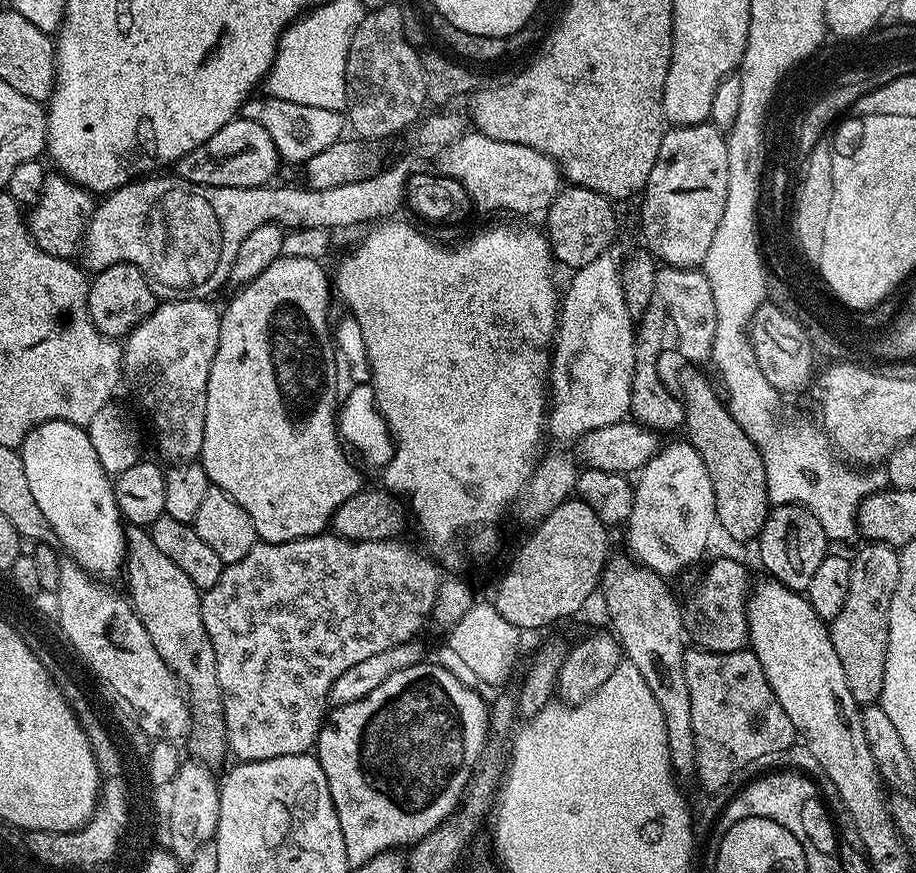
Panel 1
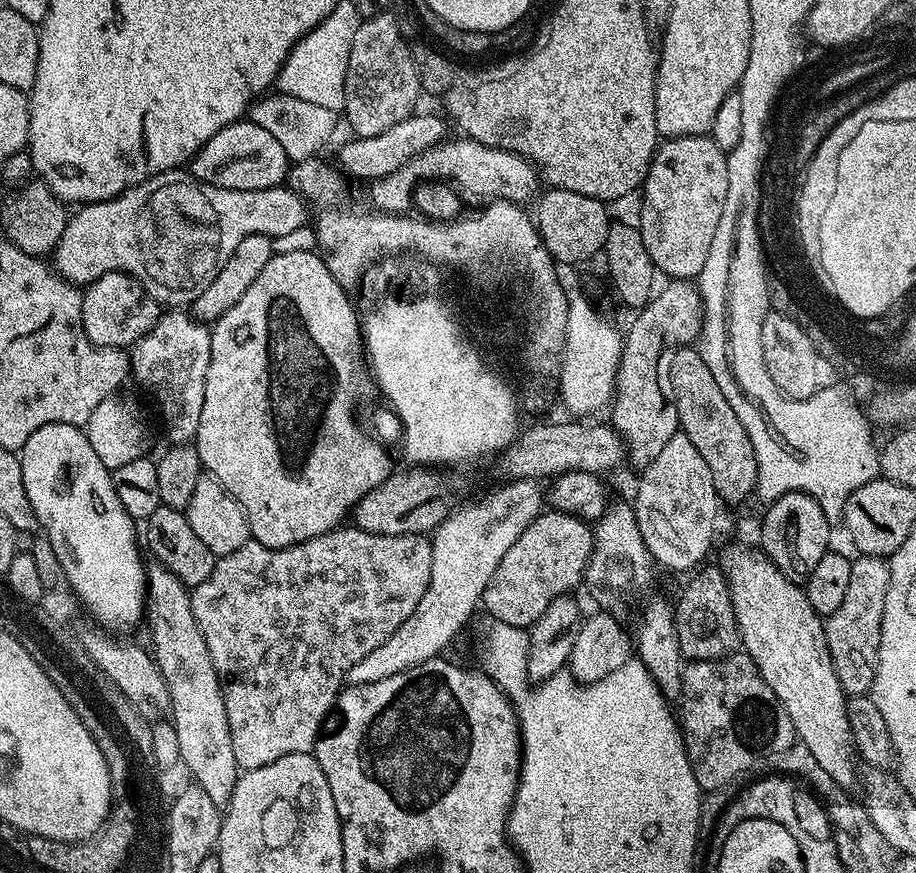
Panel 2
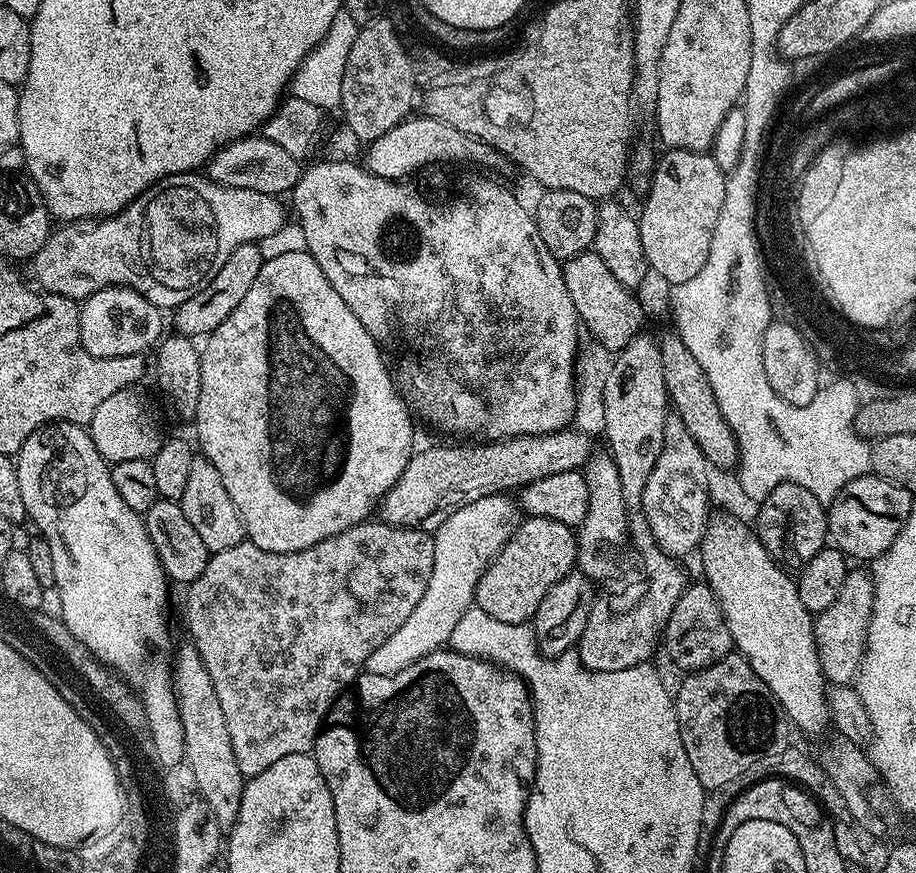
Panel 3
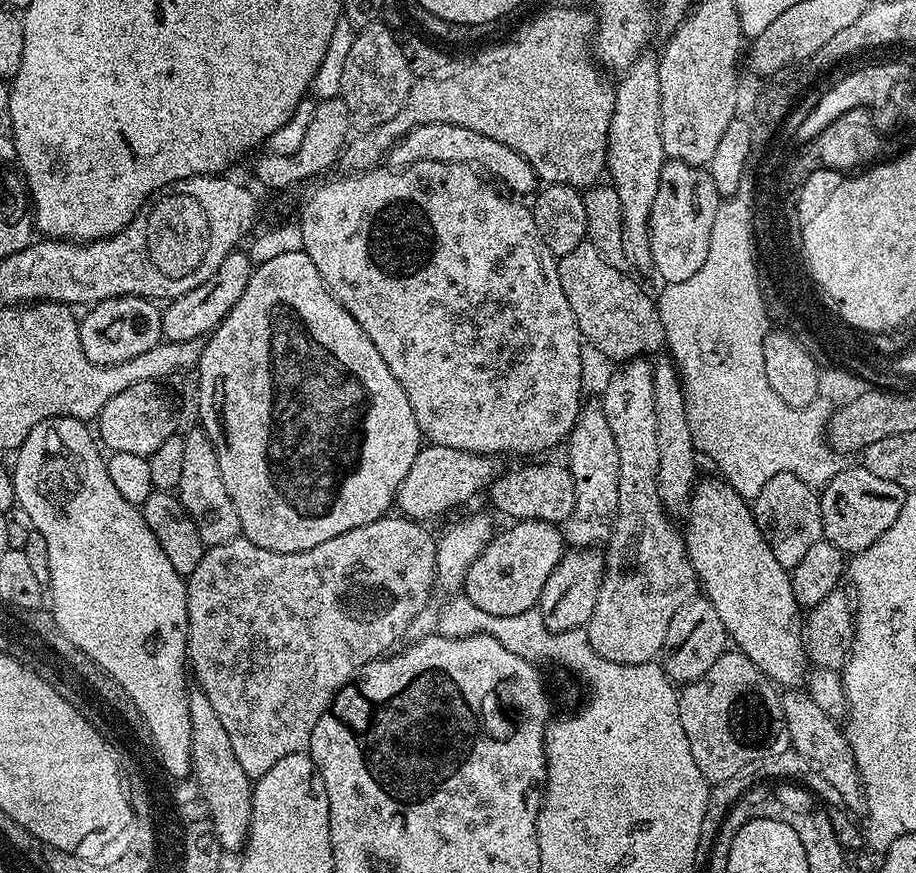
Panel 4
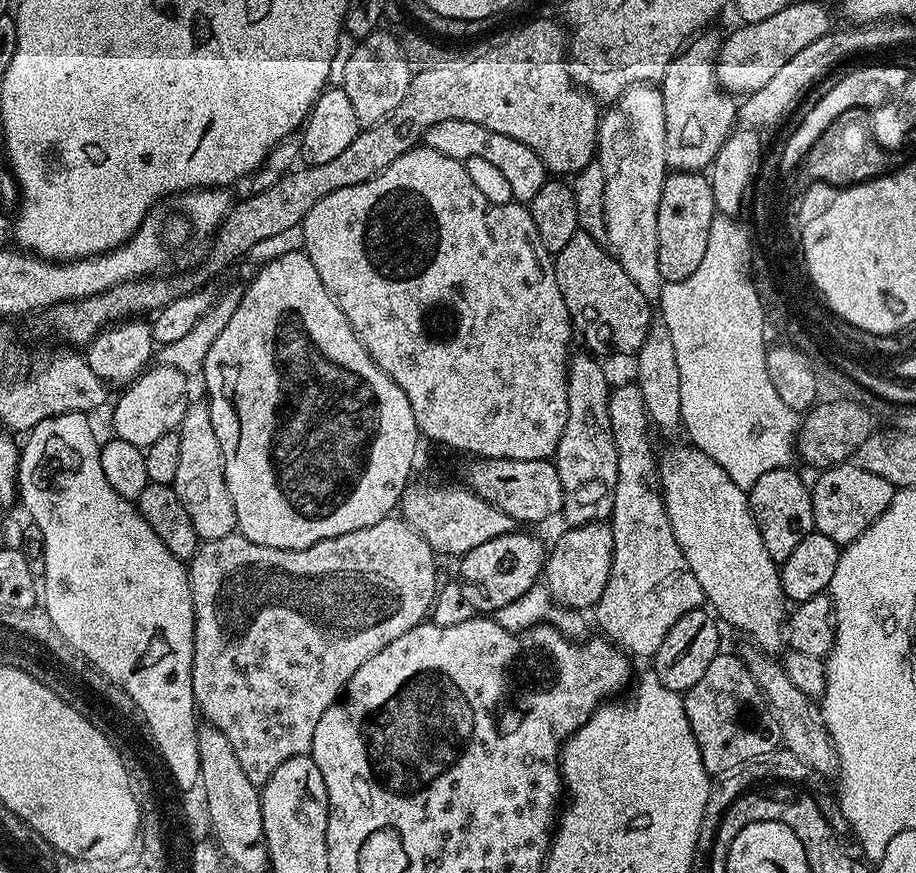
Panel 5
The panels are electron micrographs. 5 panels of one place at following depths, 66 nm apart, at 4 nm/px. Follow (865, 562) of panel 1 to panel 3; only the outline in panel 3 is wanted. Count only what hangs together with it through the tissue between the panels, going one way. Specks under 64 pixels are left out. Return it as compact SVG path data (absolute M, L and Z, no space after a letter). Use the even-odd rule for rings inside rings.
M856 566L851 569L842 590L826 606L824 612L815 613L812 629L814 642L820 659L820 670L829 685L851 685L860 675L860 663L864 660L864 649L868 646L868 627L874 610L876 587L871 571Z

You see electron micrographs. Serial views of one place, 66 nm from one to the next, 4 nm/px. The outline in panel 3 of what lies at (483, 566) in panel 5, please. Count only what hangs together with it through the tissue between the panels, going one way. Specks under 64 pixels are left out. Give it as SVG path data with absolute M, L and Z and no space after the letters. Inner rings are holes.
M528 516L516 527L515 534L504 543L500 553L482 574L476 587L475 607L486 610L486 614L490 618L498 618L498 622L529 623L535 617L542 598L546 598L550 589L577 567L576 554L576 533L569 525L541 516Z

